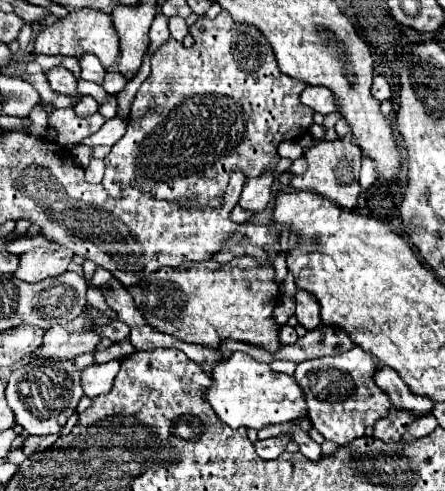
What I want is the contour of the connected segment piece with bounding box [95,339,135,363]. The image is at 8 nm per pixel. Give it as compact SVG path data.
M129 339L125 341L119 341L119 343L113 343L109 349L103 349L103 351L97 351L95 353L95 363L105 363L105 361L111 361L111 359L125 359L127 355L131 355L135 351L135 347L129 343Z

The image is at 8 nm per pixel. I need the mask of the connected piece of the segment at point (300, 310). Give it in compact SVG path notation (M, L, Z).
M297 287L295 301L297 301L297 311L295 311L297 321L299 321L307 331L311 331L313 327L319 327L319 325L321 325L321 317L319 317L317 299L313 299L313 295L311 295L309 291Z

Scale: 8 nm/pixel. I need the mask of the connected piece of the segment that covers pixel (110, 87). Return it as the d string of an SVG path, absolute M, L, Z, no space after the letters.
M117 71L115 73L107 73L105 81L103 81L103 89L111 95L117 95L121 89L125 87L125 77L121 77Z

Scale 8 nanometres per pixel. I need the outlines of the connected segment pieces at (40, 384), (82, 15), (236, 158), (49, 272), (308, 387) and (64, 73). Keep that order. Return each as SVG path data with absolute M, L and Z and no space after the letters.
M27 357L15 365L7 389L7 403L17 415L17 423L29 435L51 435L61 431L65 421L75 413L79 399L83 397L81 371L73 359L33 359Z
M79 9L79 11L71 11L63 19L57 19L53 25L45 27L35 39L35 51L43 55L67 55L67 57L77 57L77 59L83 53L91 51L99 57L101 65L109 69L119 57L119 39L113 29L109 13L103 13L97 9Z
M221 11L215 19L199 17L189 27L189 31L191 31L191 35L195 39L195 43L189 49L183 47L183 43L169 37L151 57L151 75L143 81L143 85L139 87L137 97L135 97L135 101L131 105L131 121L127 125L127 133L111 147L111 153L105 157L103 185L107 187L107 191L111 195L119 195L121 187L131 185L131 187L141 187L141 191L149 191L149 193L157 195L157 199L181 199L181 203L197 201L197 203L217 205L217 203L221 203L221 195L223 195L223 191L225 191L225 187L229 183L229 175L233 171L243 171L247 177L259 177L259 175L271 171L271 163L277 159L277 145L283 139L293 141L293 139L305 135L307 129L313 123L313 111L309 111L309 107L301 107L301 101L297 99L297 95L301 93L301 87L305 83L301 83L299 79L293 79L293 77L279 71L273 49L267 43L267 39L263 39L259 29L255 29L251 25L235 23L227 11Z
M33 249L21 255L21 263L19 269L15 271L15 277L27 283L39 283L47 277L57 277L67 271L71 257L73 253L69 249L59 249L59 251Z
M357 345L343 355L311 359L297 365L293 377L305 391L305 399L309 403L309 421L327 441L337 445L351 443L353 439L363 437L365 429L373 427L377 419L387 415L391 403L389 397L373 383L375 365L377 359L373 359L373 355L367 351L361 351Z
M53 67L45 73L51 89L55 93L63 93L63 95L75 95L77 91L77 79L73 77L73 73L65 67Z

